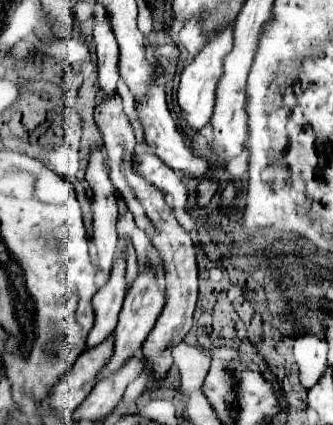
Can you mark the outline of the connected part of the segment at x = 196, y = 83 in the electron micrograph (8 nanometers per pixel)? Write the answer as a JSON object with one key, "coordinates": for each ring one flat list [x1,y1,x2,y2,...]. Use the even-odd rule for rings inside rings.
{"coordinates":[[230,25,228,29,218,33,214,39,210,39,200,49,198,57,180,75,180,85,178,85,176,99,178,99,178,105,182,109,182,115,188,123,188,127,194,133,200,133,202,127,210,121,210,113,212,113,212,107,214,107,214,89,216,89,216,83,218,83,218,77,222,75,222,61,224,61,226,53,230,51,230,45,232,45,232,27,234,25]]}

